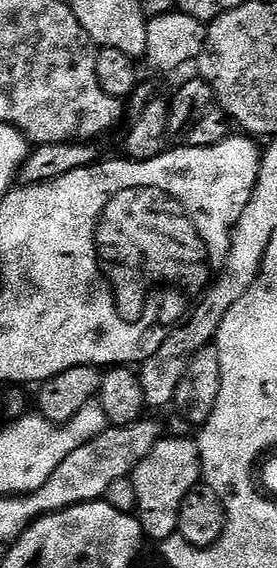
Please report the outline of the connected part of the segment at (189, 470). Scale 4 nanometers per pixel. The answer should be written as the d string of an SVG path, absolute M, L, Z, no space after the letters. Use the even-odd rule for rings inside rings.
M181 436L163 438L139 462L139 466L132 474L132 482L135 486L135 494L139 497L137 520L141 524L142 533L156 542L164 542L177 532L179 522L179 510L183 506L183 498L194 486L202 483L201 452L197 449L196 439L184 440Z

